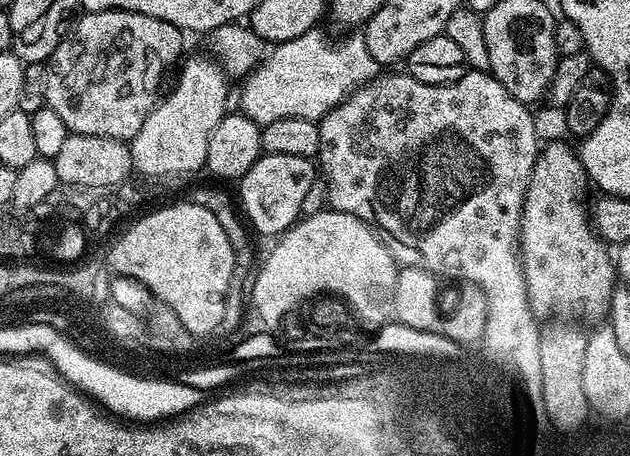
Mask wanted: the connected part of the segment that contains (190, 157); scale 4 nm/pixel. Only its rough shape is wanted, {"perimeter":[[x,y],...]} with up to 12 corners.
{"perimeter":[[192,57],[130,142],[148,173],[205,168],[229,78]]}

